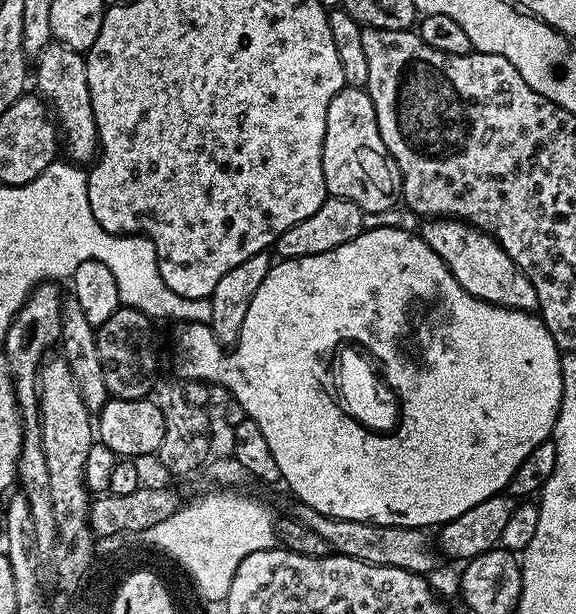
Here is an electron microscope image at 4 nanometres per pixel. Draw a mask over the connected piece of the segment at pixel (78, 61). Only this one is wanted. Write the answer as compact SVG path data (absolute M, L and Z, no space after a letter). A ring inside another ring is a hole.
M56 41L49 42L35 59L35 79L41 86L40 94L47 100L52 114L55 116L55 122L59 132L60 142L70 160L77 165L89 165L98 158L99 140L97 137L97 126L95 125L95 113L91 105L91 89L87 85L87 65L85 64L85 55L82 52L71 49L67 45Z

